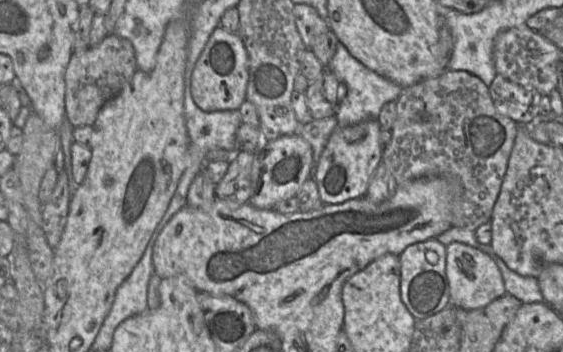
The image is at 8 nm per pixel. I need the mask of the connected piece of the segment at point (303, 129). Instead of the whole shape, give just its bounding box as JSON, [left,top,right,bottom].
[299,117,338,178]

